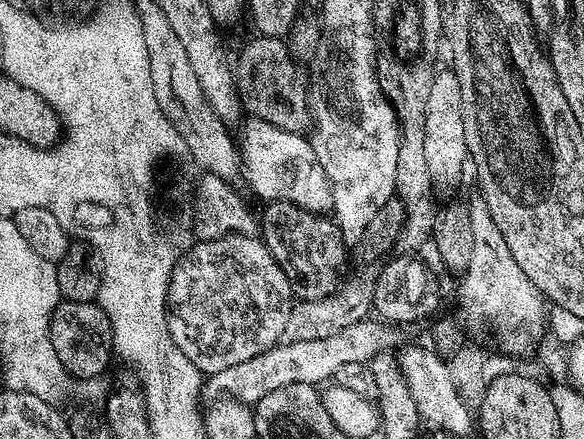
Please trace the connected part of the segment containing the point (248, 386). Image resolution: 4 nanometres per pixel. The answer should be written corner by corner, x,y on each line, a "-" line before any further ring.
361,318
339,327
327,336
314,339
290,340
279,342
274,347
256,354
256,358
248,358
248,362
240,362
240,366
228,366
228,370
220,370
209,377
208,384
214,388
231,388
233,395
243,403
254,405
264,394
272,394
272,390
280,390
280,386
293,384
321,385
329,381
340,370
340,366
348,362
361,364
373,361
378,347
382,344
381,323
373,324
370,318

